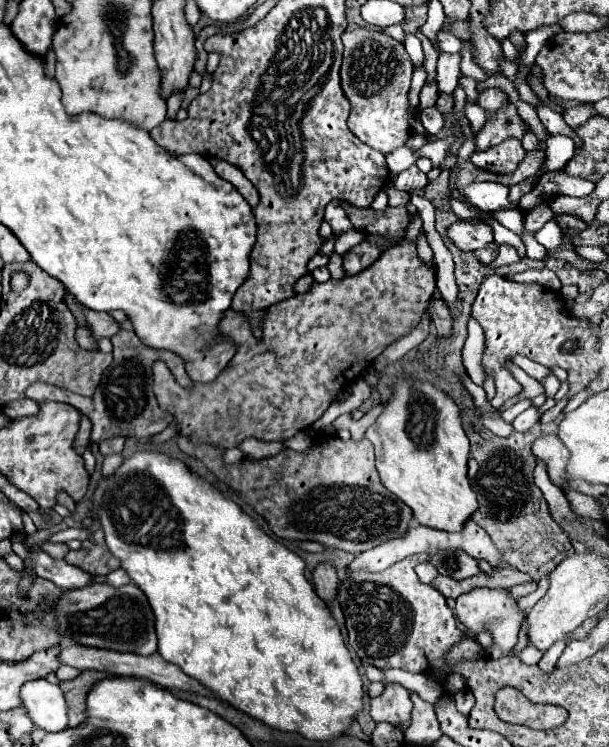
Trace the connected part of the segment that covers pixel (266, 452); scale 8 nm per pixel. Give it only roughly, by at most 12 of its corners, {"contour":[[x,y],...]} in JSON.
{"contour":[[257,438],[241,442],[251,458],[269,458],[283,450],[283,442],[263,442]]}

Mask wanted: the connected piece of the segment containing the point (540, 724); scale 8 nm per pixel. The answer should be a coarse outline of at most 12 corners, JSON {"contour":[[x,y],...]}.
{"contour":[[513,686],[497,692],[495,708],[505,722],[537,730],[568,718],[560,706],[529,704]]}

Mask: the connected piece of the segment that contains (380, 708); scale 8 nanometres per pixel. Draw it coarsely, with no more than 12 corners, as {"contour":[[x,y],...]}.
{"contour":[[385,684],[371,700],[375,722],[411,724],[411,696],[397,684]]}

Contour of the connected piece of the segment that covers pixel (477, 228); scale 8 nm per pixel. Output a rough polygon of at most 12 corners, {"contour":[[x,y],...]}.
{"contour":[[455,222],[447,228],[459,250],[477,250],[493,242],[487,224]]}

